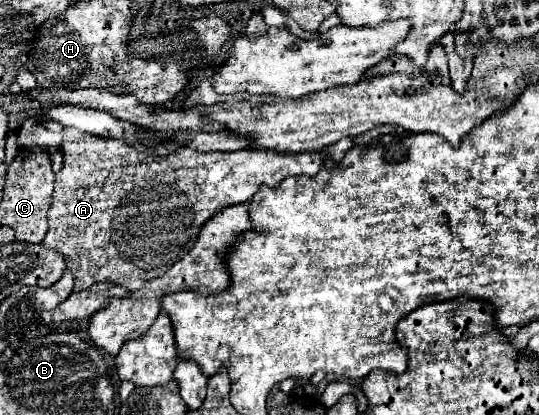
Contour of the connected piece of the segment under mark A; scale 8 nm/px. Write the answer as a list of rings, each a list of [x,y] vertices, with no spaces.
[[[89,133],[65,137],[61,153],[63,167],[53,181],[43,245],[65,255],[67,269],[75,279],[75,291],[83,291],[105,281],[123,285],[131,293],[137,291],[147,279],[163,275],[173,263],[177,263],[177,259],[181,259],[181,255],[191,251],[199,229],[217,211],[253,199],[261,185],[275,187],[287,177],[317,175],[323,163],[319,151],[297,155],[273,155],[271,151],[249,149],[233,153],[199,153],[189,147],[181,147],[167,157],[161,157],[155,151],[139,151],[125,141],[101,139]]]

